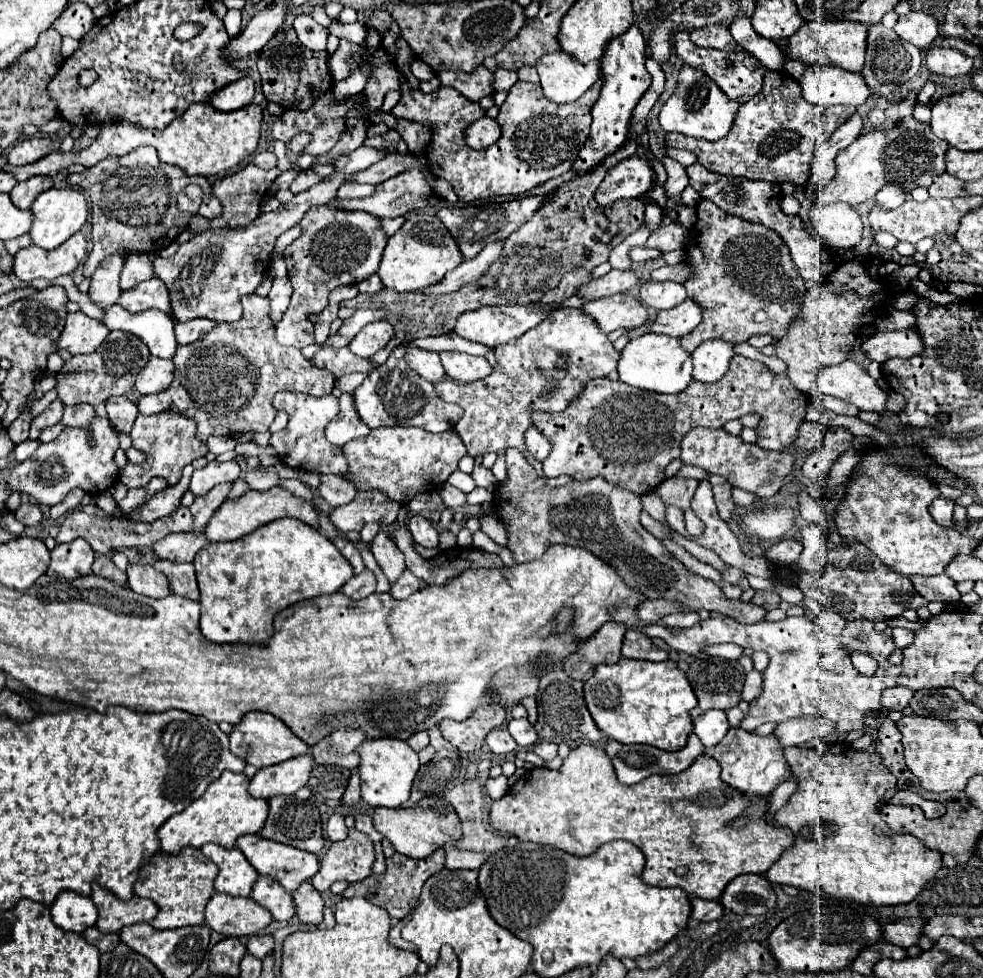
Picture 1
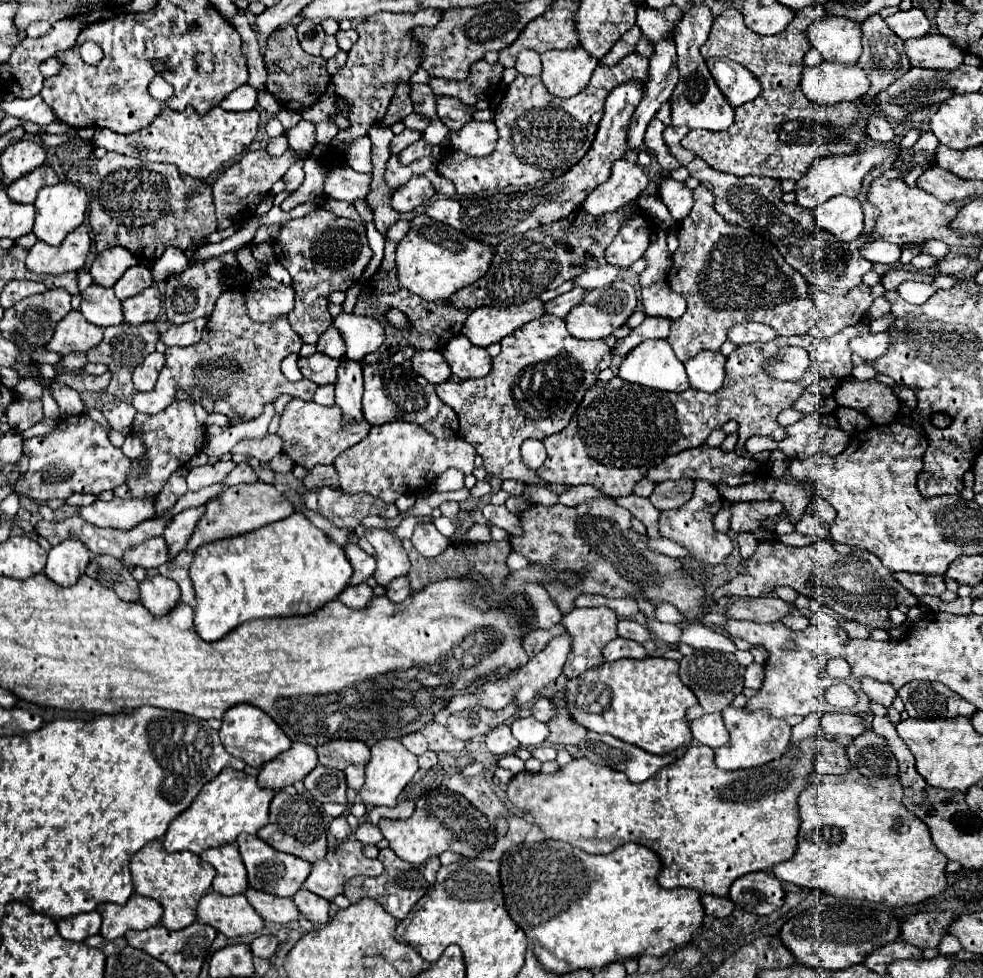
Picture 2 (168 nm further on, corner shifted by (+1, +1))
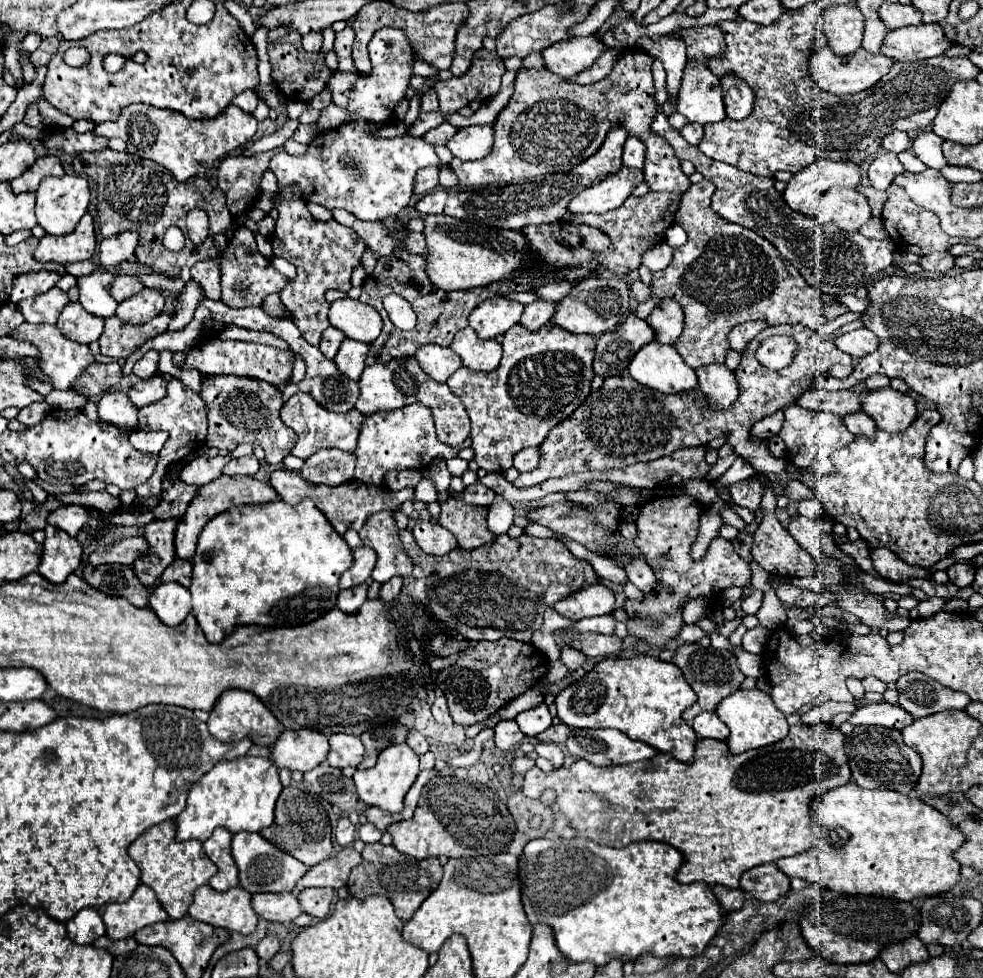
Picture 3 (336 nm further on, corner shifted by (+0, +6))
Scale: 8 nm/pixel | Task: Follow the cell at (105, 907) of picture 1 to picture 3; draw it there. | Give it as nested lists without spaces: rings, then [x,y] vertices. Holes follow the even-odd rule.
[[[138,885],[126,903],[108,903],[100,907],[98,913],[104,919],[106,935],[114,941],[126,939],[142,927],[168,921],[168,915],[158,903],[154,891],[146,885]]]

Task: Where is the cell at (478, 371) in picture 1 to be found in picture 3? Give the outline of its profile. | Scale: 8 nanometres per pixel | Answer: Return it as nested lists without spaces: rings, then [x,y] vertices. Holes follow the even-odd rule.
[[[470,327],[456,333],[450,349],[474,371],[494,371],[502,359],[502,345],[496,339],[478,339],[476,331]]]

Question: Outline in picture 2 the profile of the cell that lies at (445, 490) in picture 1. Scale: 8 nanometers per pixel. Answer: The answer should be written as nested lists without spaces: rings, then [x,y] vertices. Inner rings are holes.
[[[447,470],[445,474],[441,474],[441,478],[435,480],[433,490],[435,492],[451,492],[451,490],[461,490],[463,488],[463,474],[459,470]]]

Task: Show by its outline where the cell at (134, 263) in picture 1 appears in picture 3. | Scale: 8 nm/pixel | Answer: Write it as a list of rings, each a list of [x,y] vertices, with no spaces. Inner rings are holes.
[[[120,275],[120,277],[114,279],[112,289],[110,289],[110,295],[112,295],[118,303],[122,303],[124,299],[128,299],[130,295],[136,295],[136,293],[142,291],[142,289],[144,289],[144,285],[142,285],[136,277],[132,277],[132,275]]]

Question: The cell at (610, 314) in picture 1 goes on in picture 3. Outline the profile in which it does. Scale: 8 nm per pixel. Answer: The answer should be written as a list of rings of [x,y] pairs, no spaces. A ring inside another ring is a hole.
[[[588,277],[588,279],[582,279],[576,287],[572,287],[572,291],[562,301],[556,303],[556,311],[550,319],[550,323],[566,329],[570,333],[600,335],[600,333],[612,331],[618,323],[622,323],[626,319],[626,315],[630,313],[628,301],[630,301],[630,291],[622,279]]]

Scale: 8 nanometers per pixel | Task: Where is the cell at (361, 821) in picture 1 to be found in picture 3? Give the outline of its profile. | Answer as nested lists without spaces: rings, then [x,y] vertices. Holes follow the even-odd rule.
[[[366,823],[366,825],[362,825],[362,827],[358,829],[358,837],[360,837],[364,843],[376,843],[376,841],[380,841],[382,833],[380,833],[372,823]]]

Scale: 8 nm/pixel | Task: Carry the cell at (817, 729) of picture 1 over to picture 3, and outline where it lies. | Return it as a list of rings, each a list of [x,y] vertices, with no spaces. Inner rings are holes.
[[[886,701],[860,705],[850,719],[852,725],[880,725],[880,727],[892,727],[892,729],[902,729],[912,721],[914,717],[908,711],[902,711],[900,705],[892,705]]]

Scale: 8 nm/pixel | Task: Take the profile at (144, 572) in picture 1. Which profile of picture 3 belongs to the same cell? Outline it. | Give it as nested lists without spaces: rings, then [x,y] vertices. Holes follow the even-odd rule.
[[[158,583],[150,595],[150,607],[164,625],[176,627],[192,611],[190,593],[178,583]]]

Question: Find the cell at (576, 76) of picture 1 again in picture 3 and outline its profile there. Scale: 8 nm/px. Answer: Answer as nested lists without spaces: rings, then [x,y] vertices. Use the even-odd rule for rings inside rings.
[[[596,35],[570,37],[562,43],[554,43],[554,47],[546,47],[544,61],[548,71],[570,79],[588,69],[604,51],[608,51],[608,47],[600,43]]]

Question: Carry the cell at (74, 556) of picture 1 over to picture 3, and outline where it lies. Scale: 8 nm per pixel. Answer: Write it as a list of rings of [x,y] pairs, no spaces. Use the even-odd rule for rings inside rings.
[[[46,525],[46,541],[40,559],[38,573],[50,583],[64,583],[70,573],[74,573],[82,563],[82,547],[80,543],[62,533],[54,525]]]

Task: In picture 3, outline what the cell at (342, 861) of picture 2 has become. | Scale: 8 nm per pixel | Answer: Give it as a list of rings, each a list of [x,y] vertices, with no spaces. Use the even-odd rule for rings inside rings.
[[[344,847],[336,857],[330,857],[306,871],[306,875],[296,883],[296,893],[308,887],[332,887],[340,889],[346,885],[350,869],[362,861],[362,855],[354,847]]]

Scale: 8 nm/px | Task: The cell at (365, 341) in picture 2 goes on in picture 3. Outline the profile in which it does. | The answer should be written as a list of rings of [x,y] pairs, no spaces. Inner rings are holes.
[[[338,299],[330,305],[330,325],[340,329],[348,339],[356,339],[362,343],[374,343],[374,339],[382,331],[380,313],[358,301],[358,299]]]

